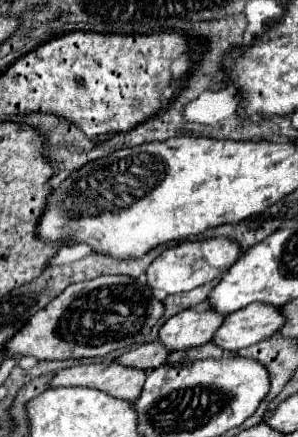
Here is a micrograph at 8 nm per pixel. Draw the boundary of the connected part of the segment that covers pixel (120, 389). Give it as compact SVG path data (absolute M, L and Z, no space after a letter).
M112 361L112 363L76 365L72 369L58 371L58 375L50 381L50 385L52 387L72 387L72 385L94 387L134 403L134 399L138 399L138 395L142 393L144 381L146 381L146 371L122 367L120 363Z

